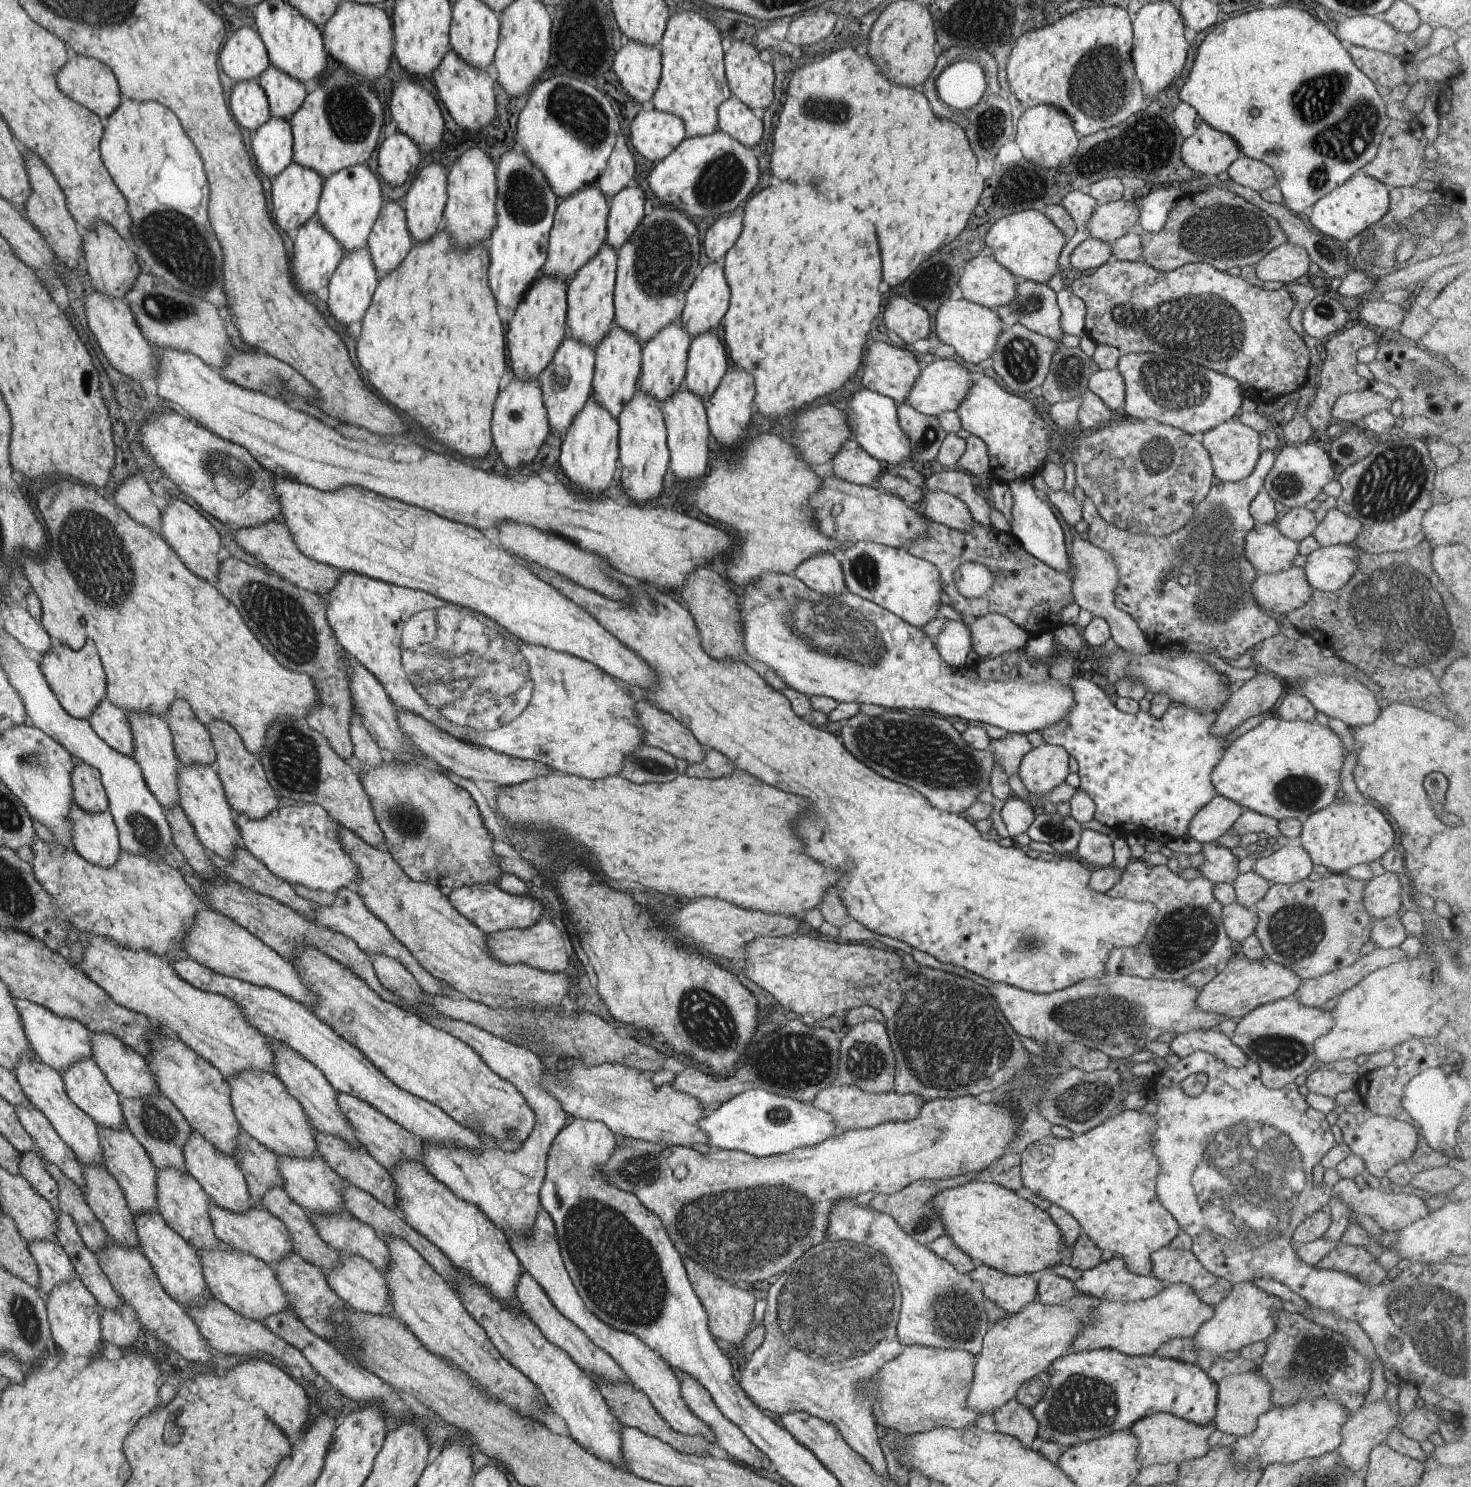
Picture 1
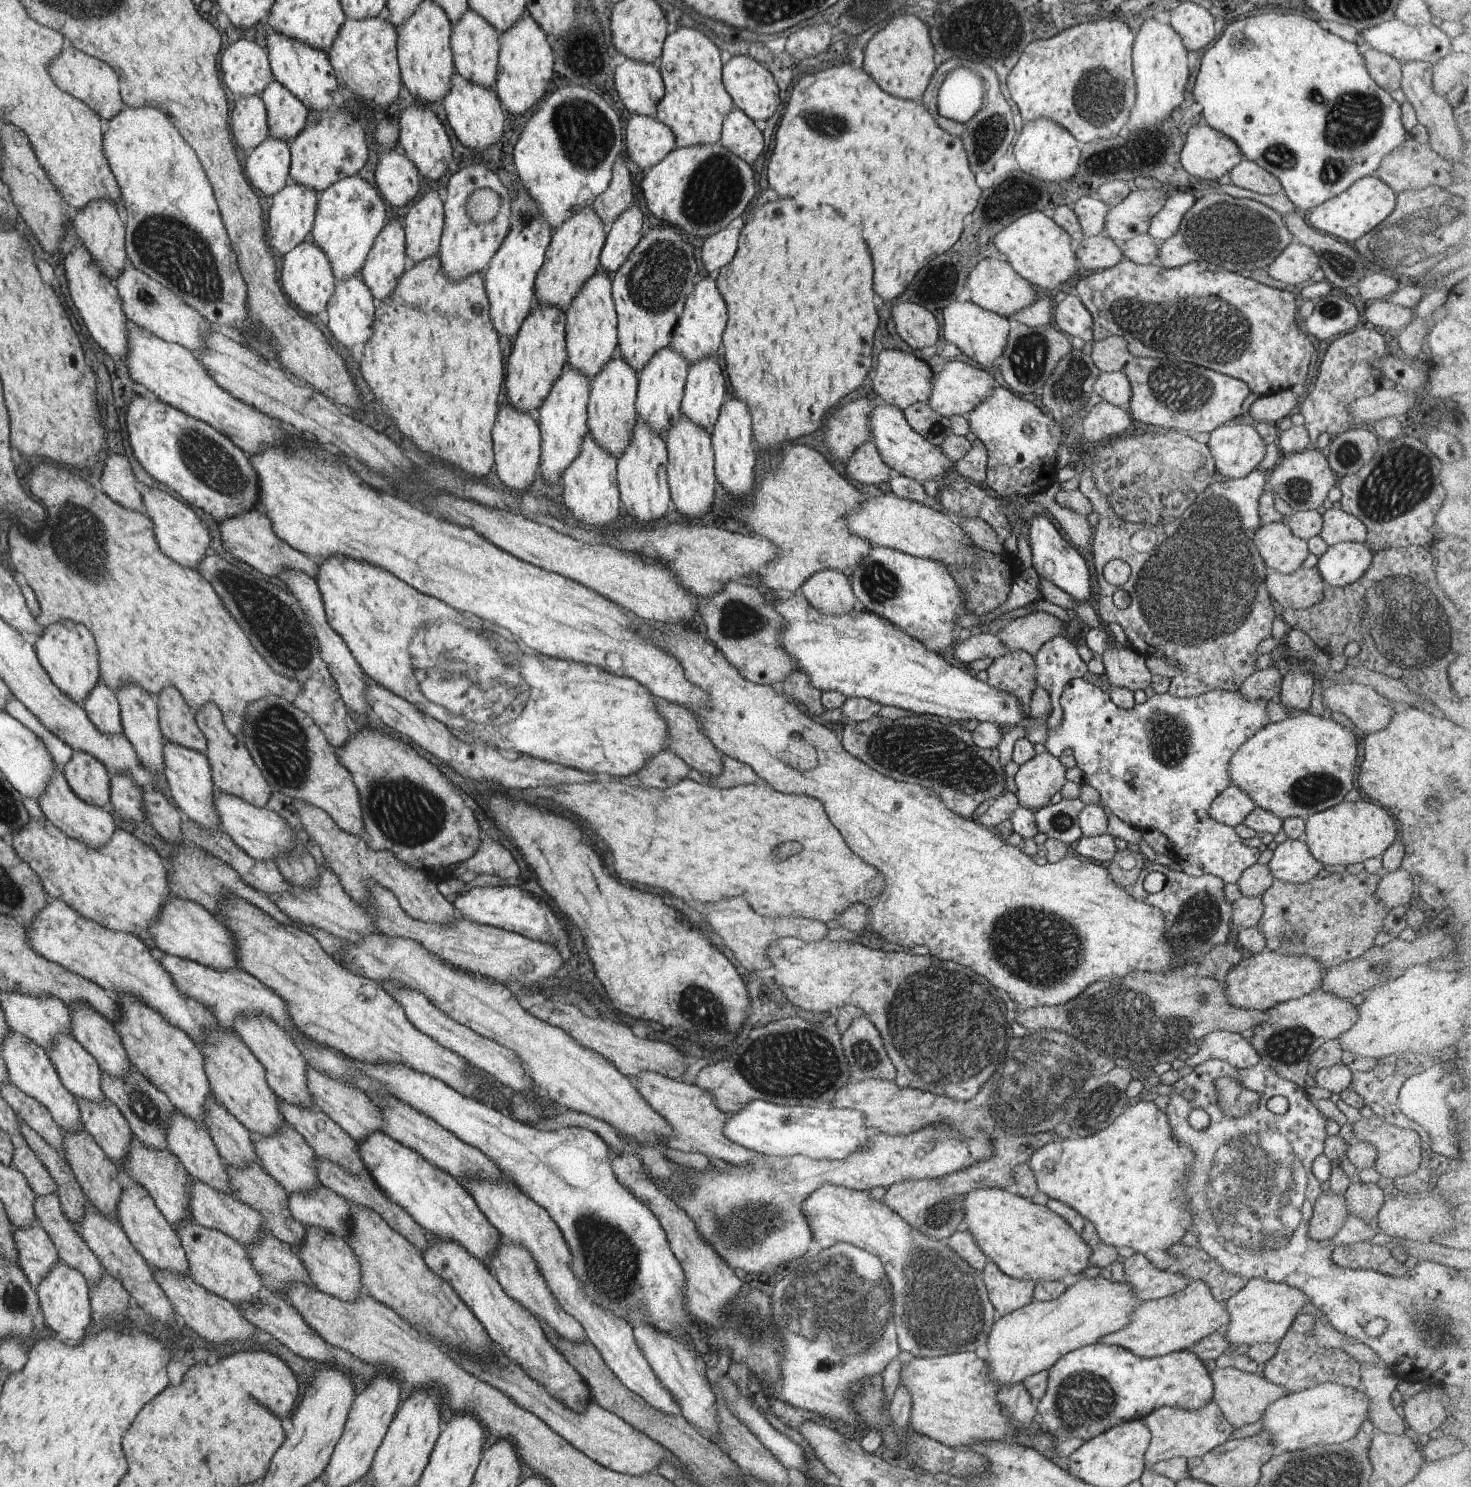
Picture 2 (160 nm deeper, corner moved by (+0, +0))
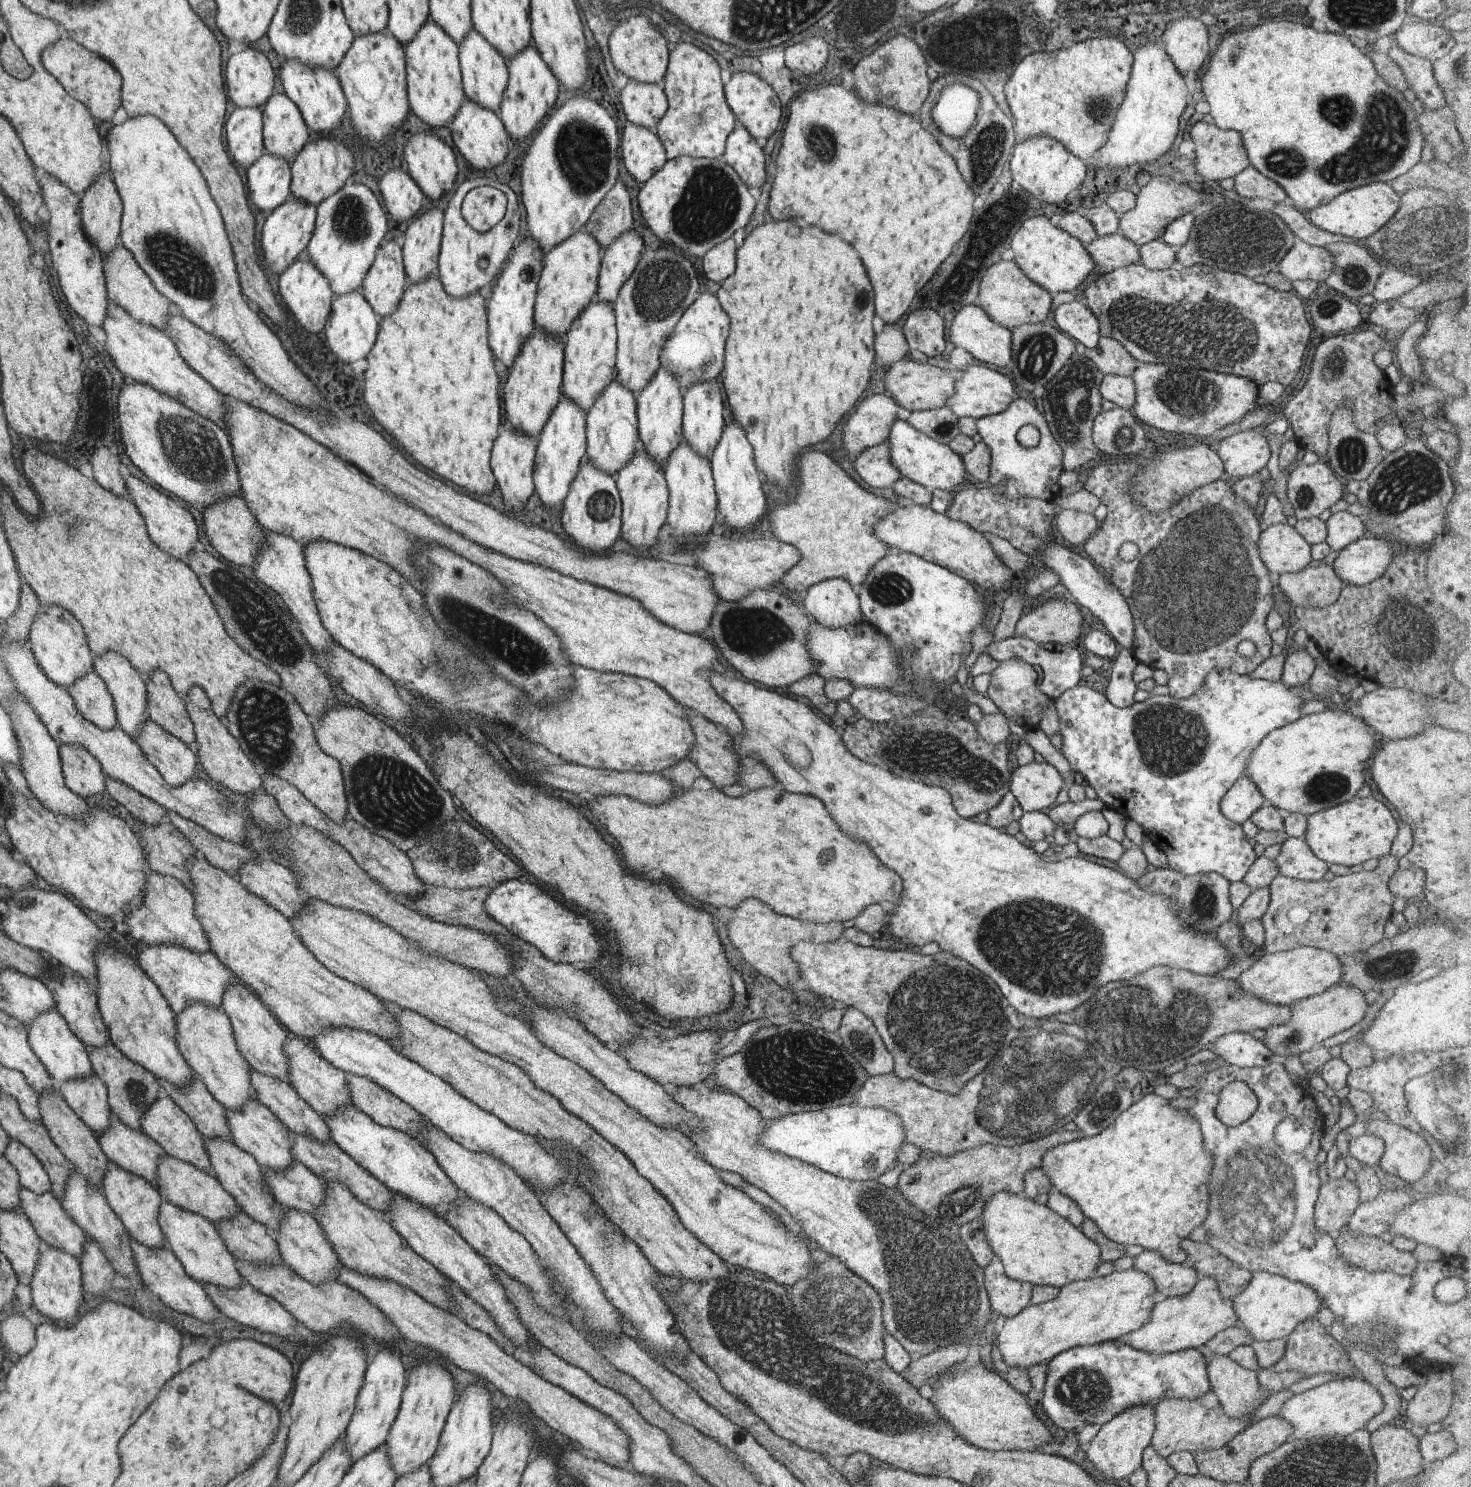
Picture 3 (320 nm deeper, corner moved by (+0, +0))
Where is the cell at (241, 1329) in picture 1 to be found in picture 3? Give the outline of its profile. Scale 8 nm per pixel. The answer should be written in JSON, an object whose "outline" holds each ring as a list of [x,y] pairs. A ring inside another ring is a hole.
{"outline":[[[132,1242],[134,1260],[138,1264],[138,1272],[143,1285],[158,1297],[166,1307],[177,1313],[191,1316],[201,1322],[219,1320],[221,1317],[203,1285],[187,1276],[181,1262],[168,1248],[149,1249],[137,1242]]]}

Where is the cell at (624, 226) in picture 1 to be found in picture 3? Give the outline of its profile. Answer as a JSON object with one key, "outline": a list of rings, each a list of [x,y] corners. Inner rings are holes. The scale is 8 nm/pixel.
{"outline":[[[629,230],[618,236],[618,239],[604,250],[602,270],[599,271],[597,300],[613,304],[623,283],[635,270],[635,265],[644,249],[640,237],[635,231],[633,233]]]}

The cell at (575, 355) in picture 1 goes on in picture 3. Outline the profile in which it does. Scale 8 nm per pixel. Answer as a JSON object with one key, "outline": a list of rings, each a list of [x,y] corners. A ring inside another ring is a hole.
{"outline":[[[561,397],[558,406],[547,419],[546,426],[539,433],[534,468],[535,494],[548,511],[554,510],[554,506],[561,505],[565,500],[570,492],[570,484],[578,474],[579,460],[586,454],[586,436],[583,436],[583,424],[586,422],[583,411],[585,410],[573,401]]]}

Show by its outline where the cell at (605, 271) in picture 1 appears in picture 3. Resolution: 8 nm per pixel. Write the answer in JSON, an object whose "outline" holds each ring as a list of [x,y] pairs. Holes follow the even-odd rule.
{"outline":[[[591,301],[564,334],[564,364],[561,397],[587,411],[603,389],[613,381],[613,360],[617,360],[617,328],[613,312],[601,301]]]}

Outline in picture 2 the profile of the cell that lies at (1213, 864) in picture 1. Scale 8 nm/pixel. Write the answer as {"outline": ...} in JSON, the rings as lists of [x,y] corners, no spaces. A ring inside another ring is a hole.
{"outline":[[[1072,679],[1063,686],[1059,696],[1061,718],[1058,726],[1047,729],[1043,742],[1054,758],[1068,753],[1082,773],[1082,783],[1099,794],[1099,807],[1108,809],[1121,822],[1142,831],[1156,831],[1167,838],[1172,850],[1166,859],[1176,863],[1184,874],[1199,877],[1203,874],[1219,878],[1224,884],[1235,884],[1243,870],[1257,863],[1258,848],[1249,848],[1231,826],[1217,824],[1207,814],[1209,804],[1229,784],[1227,764],[1235,750],[1257,730],[1269,722],[1263,698],[1241,697],[1239,691],[1211,690],[1199,696],[1177,698],[1168,693],[1149,693],[1143,704],[1133,708],[1116,708],[1109,696],[1096,686],[1081,679]]]}

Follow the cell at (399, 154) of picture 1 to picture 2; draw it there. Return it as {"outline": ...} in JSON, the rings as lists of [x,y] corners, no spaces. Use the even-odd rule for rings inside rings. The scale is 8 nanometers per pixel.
{"outline":[[[398,149],[387,150],[375,168],[375,185],[387,204],[403,207],[413,202],[419,192],[419,178],[414,162]]]}

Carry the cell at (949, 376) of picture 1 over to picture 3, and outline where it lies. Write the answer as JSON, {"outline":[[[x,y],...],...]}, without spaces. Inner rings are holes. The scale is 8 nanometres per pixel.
{"outline":[[[968,365],[963,370],[963,375],[955,380],[954,392],[947,399],[945,407],[957,418],[971,417],[976,421],[981,417],[1003,412],[1013,399],[1019,398],[1015,387],[1009,377],[991,370],[987,366]]]}

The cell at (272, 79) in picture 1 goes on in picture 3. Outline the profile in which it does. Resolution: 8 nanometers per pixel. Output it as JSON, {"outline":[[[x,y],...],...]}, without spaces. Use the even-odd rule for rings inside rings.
{"outline":[[[275,93],[261,106],[261,111],[263,148],[269,154],[291,163],[292,158],[302,150],[302,146],[309,142],[305,121],[296,104],[286,94]]]}

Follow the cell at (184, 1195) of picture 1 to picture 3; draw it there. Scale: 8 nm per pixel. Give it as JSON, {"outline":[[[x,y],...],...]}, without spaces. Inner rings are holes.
{"outline":[[[111,1115],[111,1128],[97,1135],[101,1152],[108,1162],[125,1170],[157,1189],[158,1166],[165,1150],[140,1130],[127,1128]]]}

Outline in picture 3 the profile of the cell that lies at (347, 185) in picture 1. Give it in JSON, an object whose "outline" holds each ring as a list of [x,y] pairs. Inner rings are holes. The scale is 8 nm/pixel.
{"outline":[[[344,184],[316,208],[314,232],[305,248],[306,256],[328,280],[334,297],[359,291],[387,232],[383,208],[361,184]]]}

